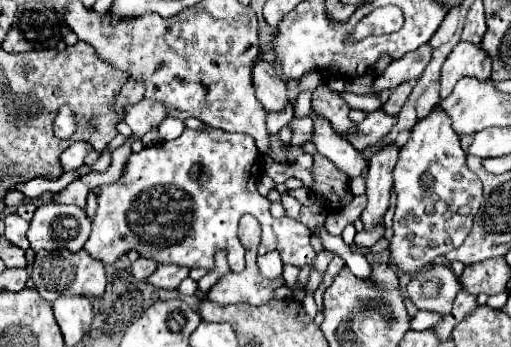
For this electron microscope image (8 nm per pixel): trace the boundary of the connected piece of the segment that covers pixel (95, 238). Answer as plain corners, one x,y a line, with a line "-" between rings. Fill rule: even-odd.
217,128
209,130
185,130
179,138
171,142
159,142
157,146
143,148
143,152
131,154
125,166
123,176
115,184
101,184
97,194
97,212
93,216
93,232
85,242
85,250
101,260
103,264
115,262
119,256
127,254
131,248
137,250
145,258
153,258
159,264
181,264
187,268
207,268
213,270
213,256
219,248
227,250
231,272
241,272
245,268
245,248
237,238
237,222
243,214
263,216
257,218
263,236
259,244
259,254
277,250
285,264
293,264
297,268
309,264
313,266
315,252
309,244
311,232
305,224
293,218
273,218
269,214
269,200
257,192
257,180
261,176
261,156
255,148
255,140
243,134
231,134
-
193,164
201,164
203,176
199,182
189,178
189,170

